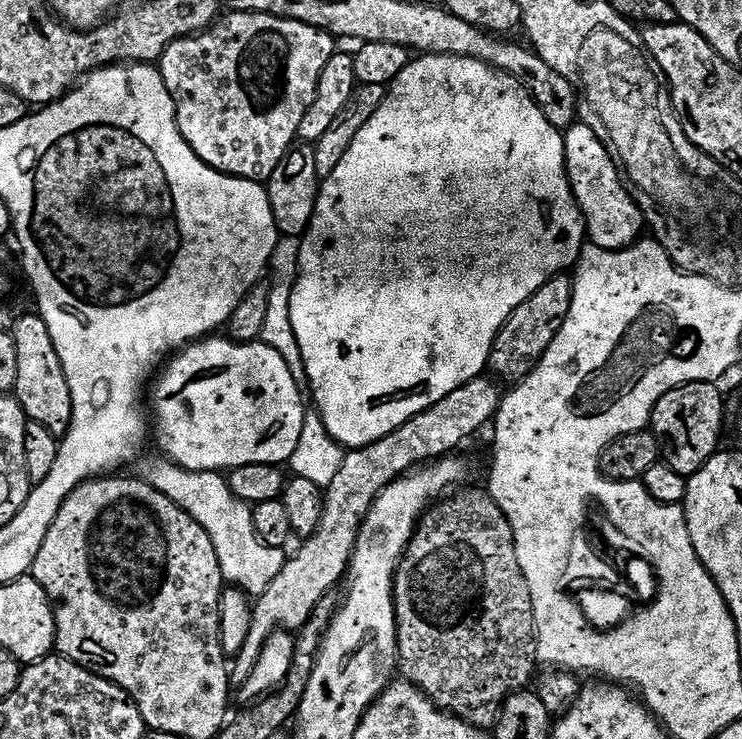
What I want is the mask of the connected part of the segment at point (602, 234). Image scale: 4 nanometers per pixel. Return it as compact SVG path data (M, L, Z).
M573 123L572 127L563 133L568 181L584 216L586 236L591 247L601 248L607 252L620 252L624 248L632 247L641 239L640 227L643 229L646 221L639 203L626 187L621 169L609 145L602 139L601 133L595 127L592 129L590 125L580 123Z

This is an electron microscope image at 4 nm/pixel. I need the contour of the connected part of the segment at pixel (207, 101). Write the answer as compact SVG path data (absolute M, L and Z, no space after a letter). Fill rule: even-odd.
M228 12L205 32L166 46L158 67L176 107L178 130L196 157L225 176L266 182L289 148L297 143L302 114L310 110L322 69L337 51L337 41L330 33L309 24L270 14Z

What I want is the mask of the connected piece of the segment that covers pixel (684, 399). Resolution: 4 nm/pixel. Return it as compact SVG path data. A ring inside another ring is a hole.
M694 382L670 390L654 406L650 431L660 444L663 463L684 477L693 476L721 447L720 435L724 432L724 396L715 383Z

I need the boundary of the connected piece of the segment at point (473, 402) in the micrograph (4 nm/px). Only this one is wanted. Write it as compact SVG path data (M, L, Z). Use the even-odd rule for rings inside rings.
M487 375L474 378L466 382L466 386L458 386L454 394L446 394L442 402L434 402L434 406L422 410L422 414L414 414L414 418L398 426L394 434L386 434L386 438L378 438L378 442L370 442L370 446L345 451L334 482L323 489L324 513L322 522L318 522L318 530L301 543L298 554L285 559L282 571L274 582L270 582L266 594L255 597L246 646L242 646L230 664L233 685L239 686L250 678L250 674L254 674L254 662L258 662L258 654L262 654L266 638L281 630L299 633L314 614L318 602L330 595L339 580L341 583L347 577L348 563L352 561L362 522L366 514L370 514L378 494L382 494L382 490L386 490L386 486L393 484L399 476L407 476L433 460L453 455L463 440L470 439L475 432L493 423L502 399L499 387L501 385Z

